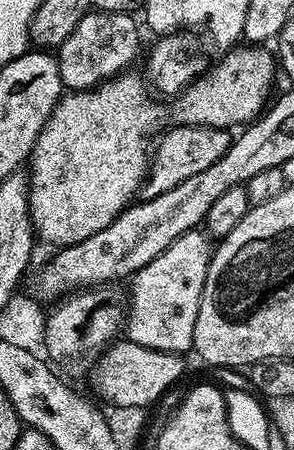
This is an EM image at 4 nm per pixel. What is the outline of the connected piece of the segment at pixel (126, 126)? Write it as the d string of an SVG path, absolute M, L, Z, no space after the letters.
M132 73L117 74L92 89L65 93L32 146L32 170L27 171L28 203L32 228L35 237L44 241L41 243L63 248L86 240L86 236L102 232L141 193L148 176L150 143L165 129L166 123L161 103L150 93L145 79Z

